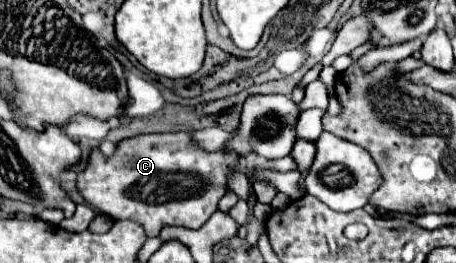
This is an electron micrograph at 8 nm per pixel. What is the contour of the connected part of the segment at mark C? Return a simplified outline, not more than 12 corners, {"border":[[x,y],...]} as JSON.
{"border":[[192,131],[92,151],[82,197],[158,237],[200,229],[236,151]]}

